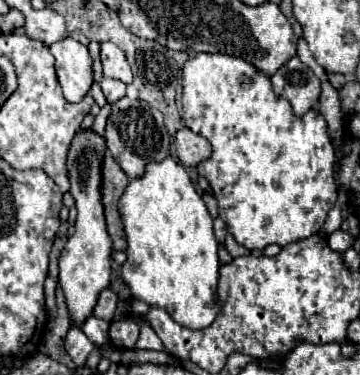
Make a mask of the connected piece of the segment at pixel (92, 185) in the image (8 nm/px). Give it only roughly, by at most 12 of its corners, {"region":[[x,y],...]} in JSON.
{"region":[[76,131],[66,157],[76,231],[60,285],[76,325],[110,285],[102,205],[106,141]]}

